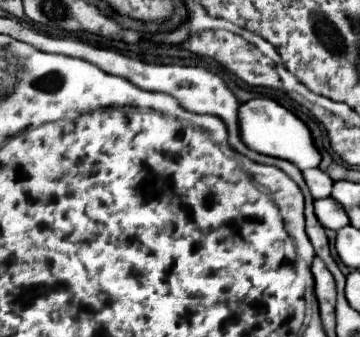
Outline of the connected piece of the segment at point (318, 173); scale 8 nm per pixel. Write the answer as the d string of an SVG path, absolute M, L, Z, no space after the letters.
M308 168L302 172L304 174L304 180L310 188L310 194L318 200L318 198L328 198L330 192L332 192L332 178L322 172L320 168Z

